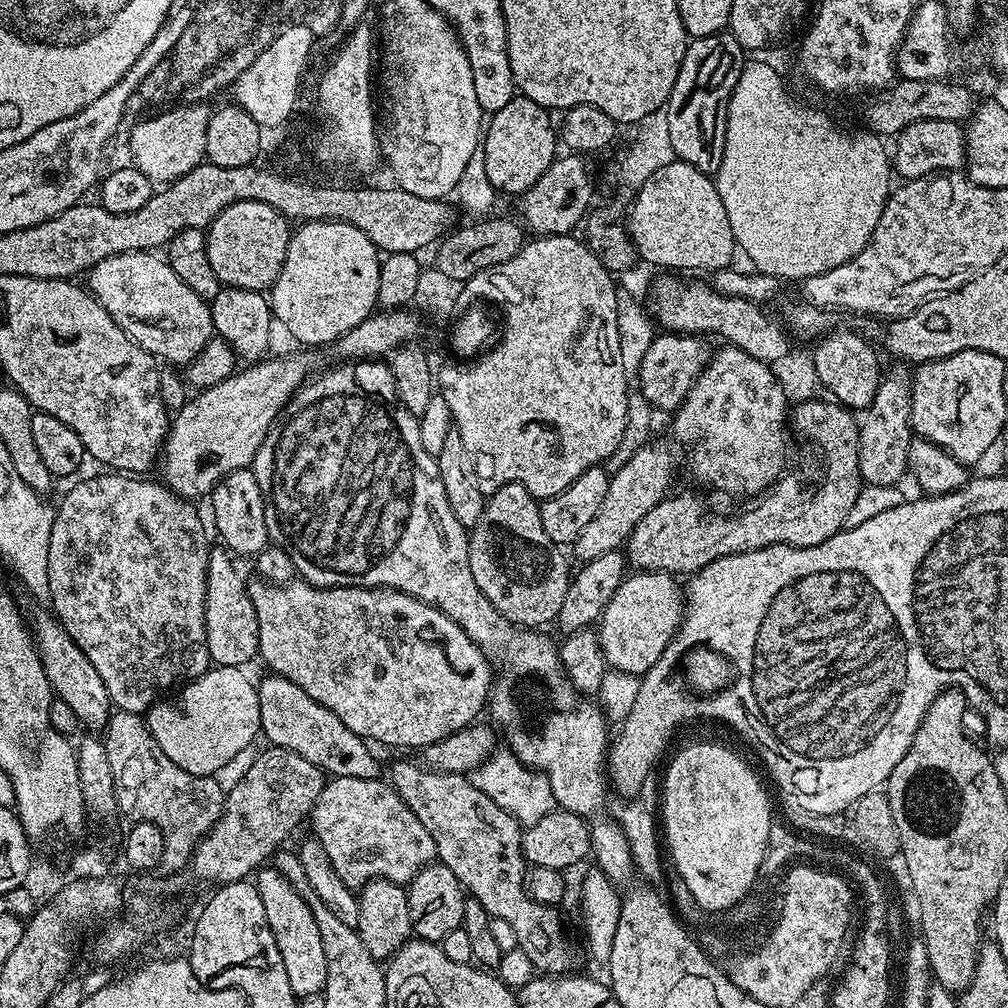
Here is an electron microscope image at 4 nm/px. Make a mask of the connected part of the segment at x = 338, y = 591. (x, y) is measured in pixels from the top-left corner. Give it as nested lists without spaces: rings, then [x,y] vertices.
[[[263,578],[249,579],[247,581],[250,602],[254,602],[254,614],[258,614],[258,638],[260,639],[259,659],[265,660],[269,664],[271,671],[275,675],[286,678],[306,690],[314,702],[326,706],[354,734],[363,736],[369,742],[377,740],[380,744],[389,744],[392,748],[416,748],[422,750],[428,744],[438,742],[458,730],[467,728],[469,724],[477,719],[480,711],[485,711],[486,705],[490,700],[490,693],[494,687],[494,671],[488,665],[489,657],[483,648],[466,634],[458,622],[454,622],[442,610],[422,602],[417,596],[408,596],[404,592],[399,592],[393,588],[319,588],[306,581],[293,578],[286,584],[270,584]]]

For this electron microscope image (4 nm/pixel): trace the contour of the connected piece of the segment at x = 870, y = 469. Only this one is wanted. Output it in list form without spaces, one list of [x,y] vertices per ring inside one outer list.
[[[896,366],[900,368],[892,368],[883,373],[879,387],[872,399],[872,405],[866,409],[865,420],[860,424],[860,453],[858,454],[858,470],[860,471],[860,479],[864,484],[870,486],[886,486],[887,488],[895,488],[901,482],[900,479],[906,476],[909,471],[908,455],[910,454],[910,446],[914,439],[912,431],[912,397],[910,395],[910,372],[907,367]]]

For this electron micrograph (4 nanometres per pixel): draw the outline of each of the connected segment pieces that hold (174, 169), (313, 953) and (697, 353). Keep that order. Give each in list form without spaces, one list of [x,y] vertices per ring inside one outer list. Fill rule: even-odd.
[[[185,103],[172,106],[169,112],[160,112],[132,128],[128,136],[128,148],[132,151],[131,163],[153,185],[171,184],[182,174],[194,170],[205,159],[206,130],[210,108],[207,103]]]
[[[274,866],[261,867],[255,873],[254,883],[258,894],[262,894],[266,922],[270,922],[270,934],[274,934],[274,942],[278,942],[278,954],[282,954],[290,990],[294,990],[298,998],[321,995],[326,986],[326,950],[322,950],[322,934],[318,934],[318,922],[314,922],[310,906],[306,906],[302,894],[298,894]]]
[[[669,331],[652,339],[650,350],[646,350],[646,358],[642,358],[638,369],[638,377],[640,376],[638,392],[653,409],[660,411],[661,408],[662,411],[672,414],[680,407],[710,360],[709,349],[704,349],[704,344],[700,340],[703,339],[696,334],[677,334]]]

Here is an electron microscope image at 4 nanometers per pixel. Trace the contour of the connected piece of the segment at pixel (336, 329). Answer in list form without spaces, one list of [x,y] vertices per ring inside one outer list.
[[[309,220],[297,228],[300,229],[291,233],[284,265],[270,289],[272,314],[279,327],[281,324],[300,343],[297,345],[331,345],[377,311],[378,274],[382,256],[374,242],[370,242],[370,238],[366,238],[358,226],[350,226],[343,220]]]

